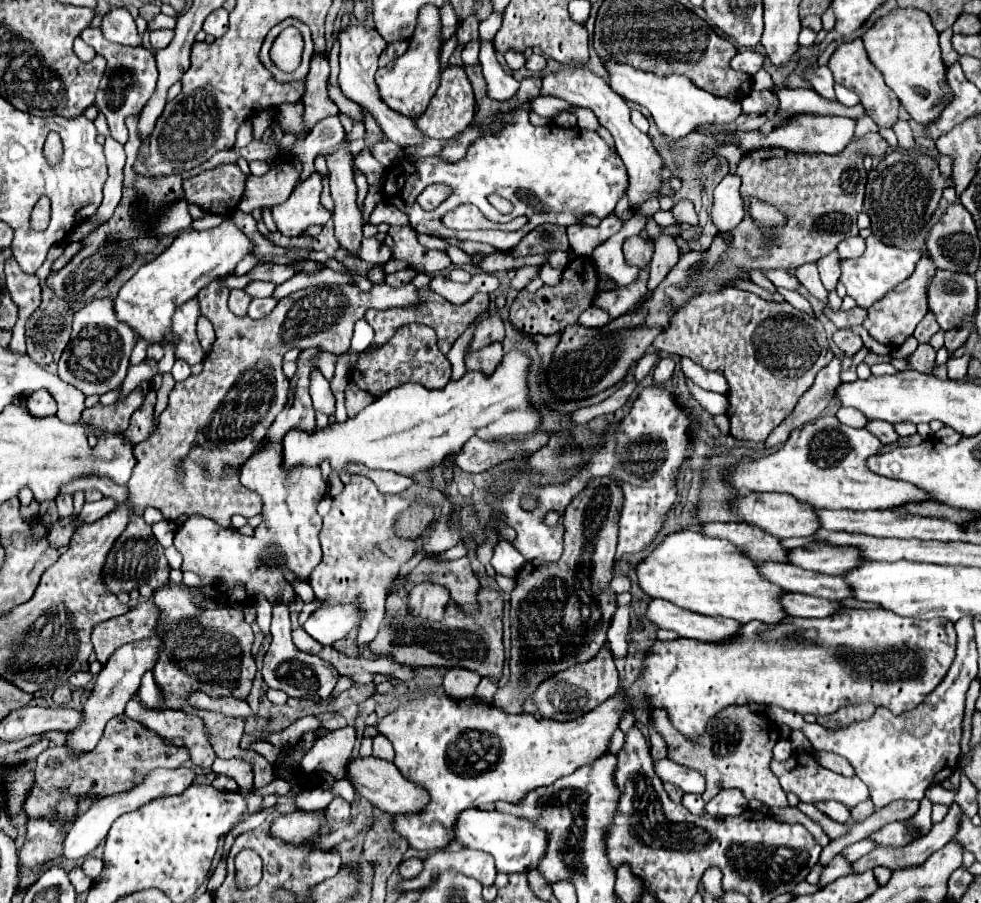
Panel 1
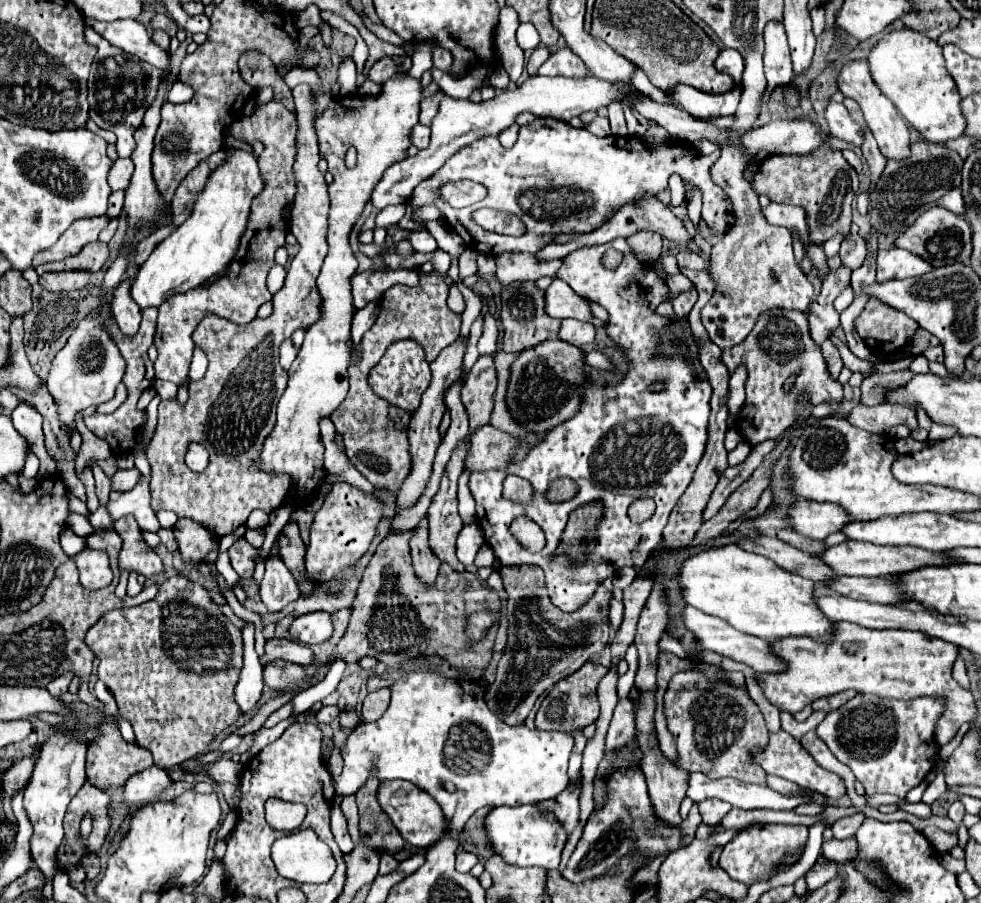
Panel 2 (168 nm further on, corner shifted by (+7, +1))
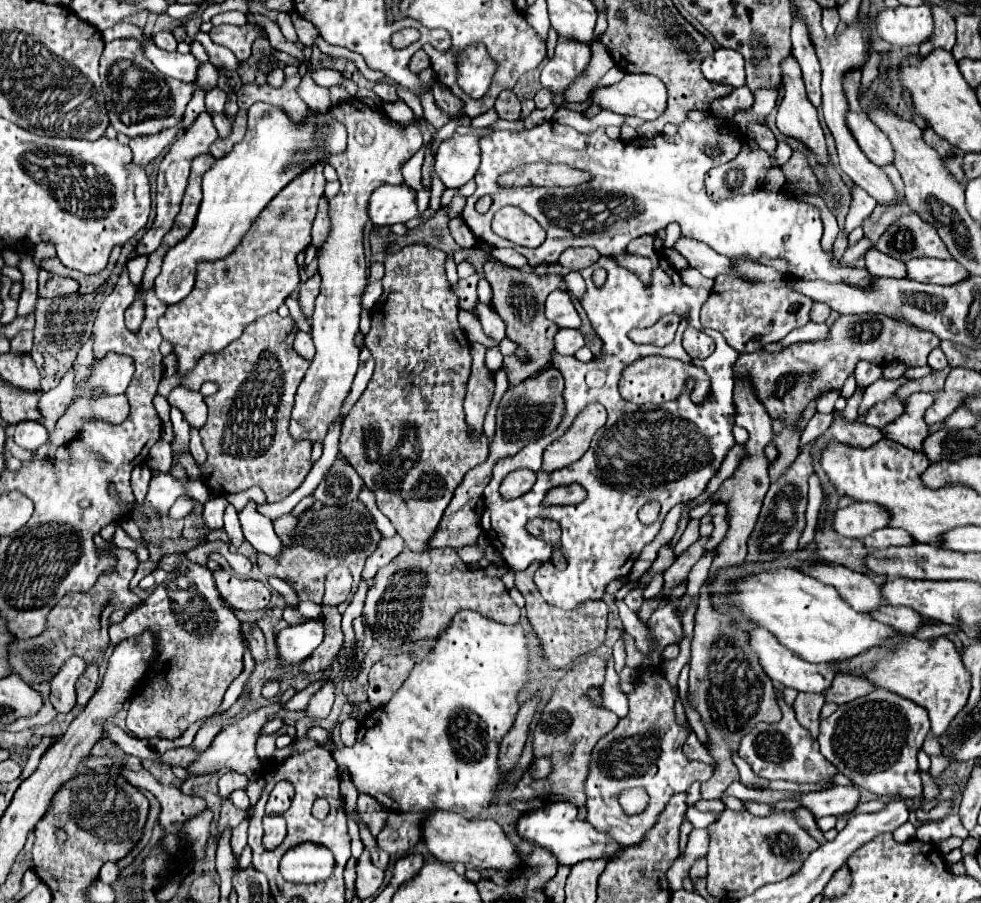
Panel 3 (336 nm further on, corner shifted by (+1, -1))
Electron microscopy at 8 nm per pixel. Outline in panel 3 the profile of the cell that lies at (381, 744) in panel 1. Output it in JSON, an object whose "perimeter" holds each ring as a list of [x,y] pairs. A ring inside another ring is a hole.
{"perimeter":[[[359,795],[359,799],[357,799],[357,817],[363,823],[367,823],[371,835],[377,837],[383,831],[385,823],[387,823],[389,809],[381,807],[381,803],[377,803],[377,799],[373,799],[369,795]]]}

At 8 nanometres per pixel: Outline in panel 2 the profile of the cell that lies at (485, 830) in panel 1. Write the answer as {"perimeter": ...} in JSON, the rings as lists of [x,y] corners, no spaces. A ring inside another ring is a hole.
{"perimeter":[[[535,805],[521,807],[497,807],[485,819],[485,831],[493,843],[493,851],[503,855],[507,863],[519,867],[543,867],[557,869],[561,853],[567,843],[567,831],[551,811],[541,811]]]}

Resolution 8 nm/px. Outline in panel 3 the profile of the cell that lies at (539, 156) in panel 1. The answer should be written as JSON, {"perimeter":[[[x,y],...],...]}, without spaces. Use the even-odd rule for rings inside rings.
{"perimeter":[[[707,117],[701,123],[685,121],[679,125],[677,135],[673,137],[653,137],[645,141],[637,137],[631,143],[621,139],[613,141],[605,135],[605,129],[597,129],[589,135],[575,131],[573,127],[559,125],[555,133],[555,121],[545,121],[527,131],[493,131],[487,137],[479,139],[481,147],[481,165],[477,169],[477,191],[467,197],[461,219],[473,229],[477,241],[493,247],[511,247],[527,257],[529,265],[537,263],[557,263],[559,255],[567,247],[595,247],[601,255],[615,255],[621,263],[635,271],[641,281],[649,281],[651,263],[641,257],[625,255],[625,245],[641,235],[655,235],[659,229],[669,223],[679,223],[683,235],[707,243],[721,255],[727,257],[749,257],[753,261],[775,267],[777,271],[797,277],[797,279],[825,279],[825,281],[847,281],[853,285],[867,285],[867,269],[839,267],[831,263],[831,253],[821,249],[823,223],[819,209],[805,203],[785,199],[781,193],[755,191],[751,195],[731,197],[719,203],[713,203],[703,185],[705,173],[721,163],[731,161],[743,139],[735,135],[735,129],[729,121]],[[707,149],[721,149],[719,155],[711,157]],[[525,163],[565,163],[569,167],[587,171],[591,183],[579,187],[518,188],[500,187],[497,179],[517,169]],[[481,195],[491,195],[493,205],[487,213],[475,211],[475,201]],[[501,205],[515,205],[527,215],[537,219],[545,229],[547,237],[543,245],[529,249],[517,247],[507,239],[499,239],[491,231],[491,217],[501,209]]]}

